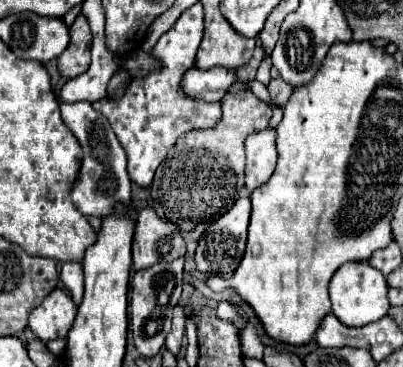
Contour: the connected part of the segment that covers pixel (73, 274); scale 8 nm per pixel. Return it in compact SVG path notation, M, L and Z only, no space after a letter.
M62 263L60 279L62 279L64 287L70 291L74 303L80 305L80 303L82 303L82 297L84 297L84 275L82 275L82 265L80 265L80 263Z

